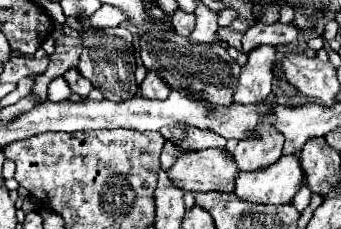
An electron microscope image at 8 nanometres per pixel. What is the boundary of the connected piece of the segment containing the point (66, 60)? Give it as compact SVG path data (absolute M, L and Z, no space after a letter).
M58 37L54 39L54 53L48 57L50 59L50 67L46 69L46 73L42 77L36 79L36 85L32 89L34 95L38 95L42 99L42 103L46 101L46 87L52 79L64 75L66 71L74 69L78 65L78 57L82 53L82 41L78 37Z

